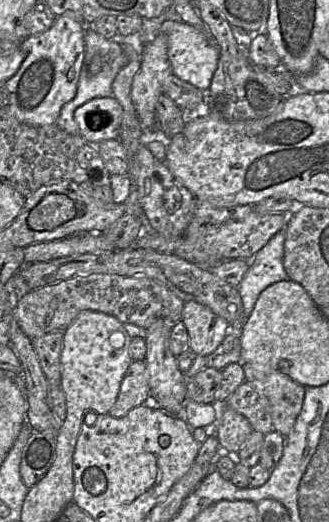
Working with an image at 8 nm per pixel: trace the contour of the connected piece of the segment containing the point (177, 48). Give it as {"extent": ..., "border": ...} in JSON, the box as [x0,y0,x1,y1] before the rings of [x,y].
{"extent":[160,20,220,91],"border":[[[167,20],[161,25],[160,32],[168,38],[167,54],[172,73],[200,90],[208,91],[218,66],[220,51],[207,30],[200,30],[181,20]]]}

